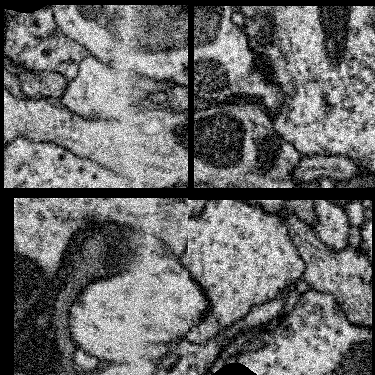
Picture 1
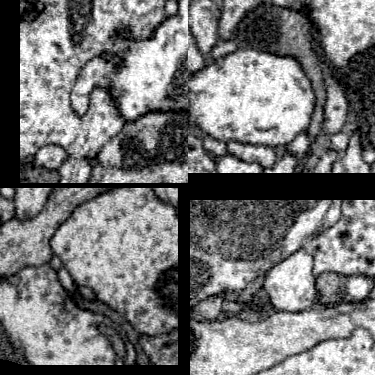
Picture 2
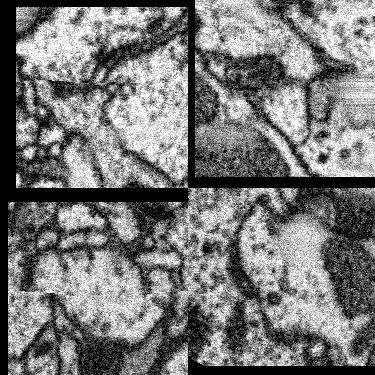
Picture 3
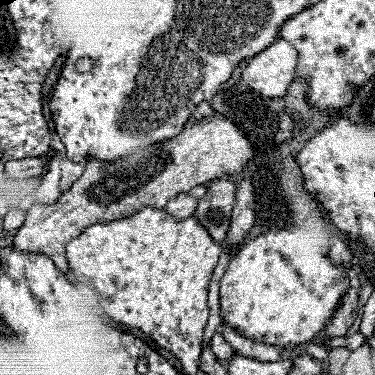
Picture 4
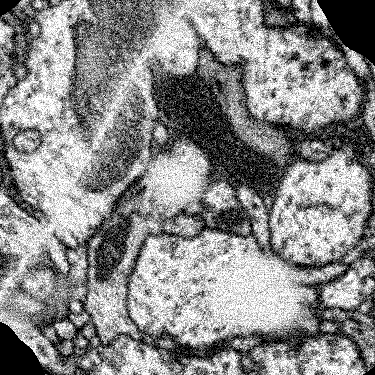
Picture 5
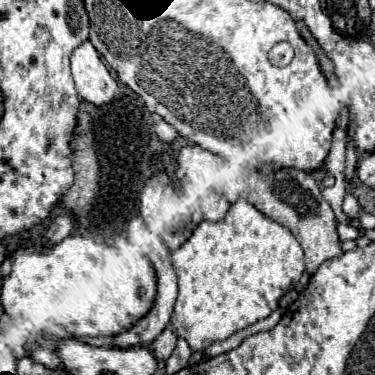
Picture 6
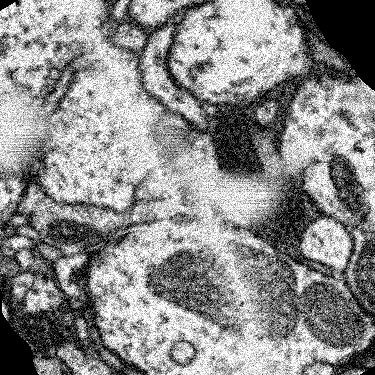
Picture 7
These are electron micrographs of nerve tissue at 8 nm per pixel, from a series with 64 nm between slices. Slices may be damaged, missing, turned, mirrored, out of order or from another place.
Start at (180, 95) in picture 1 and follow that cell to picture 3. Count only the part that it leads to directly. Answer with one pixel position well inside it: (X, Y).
(217, 65)

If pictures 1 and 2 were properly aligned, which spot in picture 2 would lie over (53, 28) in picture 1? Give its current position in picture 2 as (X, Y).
(340, 225)

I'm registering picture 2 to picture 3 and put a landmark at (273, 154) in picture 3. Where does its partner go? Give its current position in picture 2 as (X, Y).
(281, 234)

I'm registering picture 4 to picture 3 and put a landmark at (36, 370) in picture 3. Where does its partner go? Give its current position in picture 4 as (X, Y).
(209, 198)

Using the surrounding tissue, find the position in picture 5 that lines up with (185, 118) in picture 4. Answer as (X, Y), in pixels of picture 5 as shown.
(146, 145)

